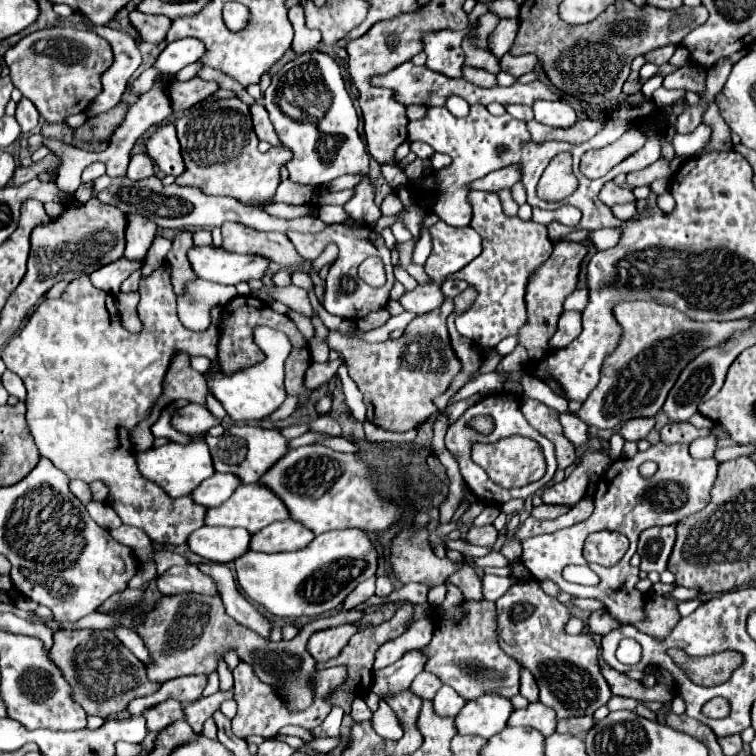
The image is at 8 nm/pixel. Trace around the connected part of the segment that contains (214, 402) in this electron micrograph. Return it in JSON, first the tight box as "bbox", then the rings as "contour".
{"bbox":[206,392,227,420],"contour":[[[211,392],[207,393],[206,407],[216,418],[220,420],[227,415],[221,403],[211,394]]]}

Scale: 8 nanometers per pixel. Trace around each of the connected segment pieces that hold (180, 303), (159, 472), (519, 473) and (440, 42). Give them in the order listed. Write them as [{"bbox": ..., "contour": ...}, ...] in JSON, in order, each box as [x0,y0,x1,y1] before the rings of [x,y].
[{"bbox":[177,280,237,330],"contour":[[[191,280],[185,284],[185,292],[177,296],[177,314],[185,328],[207,330],[211,324],[211,308],[225,304],[237,296],[235,286],[213,284],[209,280]]]},{"bbox":[137,434,215,498],"contour":[[[203,434],[193,436],[193,440],[189,444],[169,442],[161,448],[155,448],[155,452],[149,452],[149,450],[137,452],[137,468],[143,478],[161,486],[171,498],[189,496],[189,492],[193,492],[193,488],[197,488],[197,484],[201,484],[205,478],[215,474],[211,454],[209,454]]]},{"bbox":[473,436,545,488],"contour":[[[519,436],[503,438],[495,444],[475,444],[473,446],[473,460],[479,466],[483,466],[483,470],[487,470],[489,478],[495,484],[503,484],[505,488],[525,486],[529,482],[539,480],[545,474],[545,458],[541,456],[541,448],[537,448],[537,444],[533,444],[533,440],[519,438]]]},{"bbox":[425,30,467,78],"contour":[[[467,30],[437,32],[437,36],[429,36],[429,40],[425,40],[427,68],[433,72],[441,72],[449,78],[461,78],[461,66],[463,66],[461,40],[465,32]]]}]

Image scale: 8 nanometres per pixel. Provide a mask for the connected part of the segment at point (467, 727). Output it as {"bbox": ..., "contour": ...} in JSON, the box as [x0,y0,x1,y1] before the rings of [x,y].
{"bbox":[455,696,513,738],"contour":[[[481,696],[467,702],[455,716],[457,734],[475,734],[481,738],[491,738],[505,728],[505,722],[513,706],[503,696]]]}

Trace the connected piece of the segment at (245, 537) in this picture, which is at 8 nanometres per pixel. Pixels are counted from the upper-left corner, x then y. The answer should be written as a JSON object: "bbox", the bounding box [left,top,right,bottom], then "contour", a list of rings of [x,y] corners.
{"bbox":[187,526,251,562],"contour":[[[201,526],[189,536],[187,546],[205,560],[233,562],[249,550],[249,538],[251,534],[245,528]]]}

